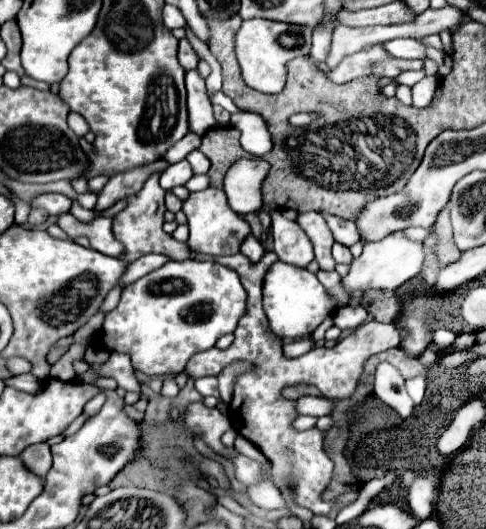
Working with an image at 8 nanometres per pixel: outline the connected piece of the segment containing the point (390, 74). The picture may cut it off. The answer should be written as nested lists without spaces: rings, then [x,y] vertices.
[[[371,46],[369,50],[361,50],[357,54],[345,56],[331,72],[325,76],[337,84],[343,84],[347,80],[359,78],[359,76],[387,76],[387,78],[397,78],[401,72],[407,70],[421,70],[423,62],[421,60],[395,60],[381,46]]]

